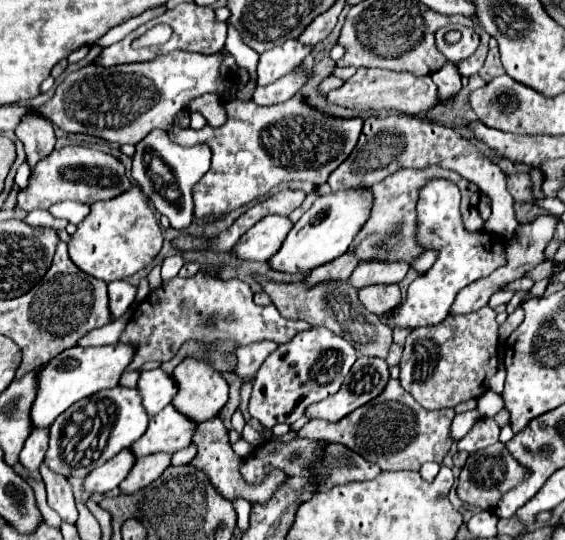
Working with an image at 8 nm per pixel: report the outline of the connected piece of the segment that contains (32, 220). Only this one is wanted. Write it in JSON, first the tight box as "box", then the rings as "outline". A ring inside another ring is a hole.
{"box":[25,210,69,230],"outline":[[[33,210],[33,212],[29,212],[29,216],[25,218],[25,222],[29,226],[47,226],[47,228],[53,228],[53,230],[63,230],[69,224],[67,220],[53,218],[47,210]]]}

